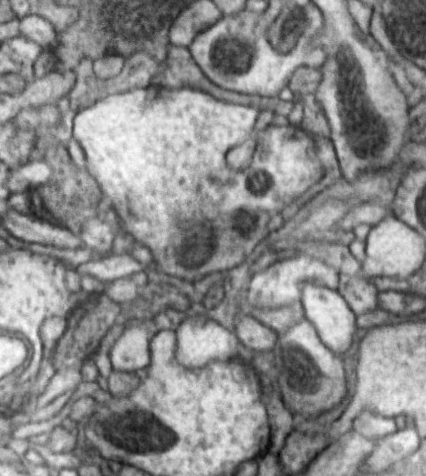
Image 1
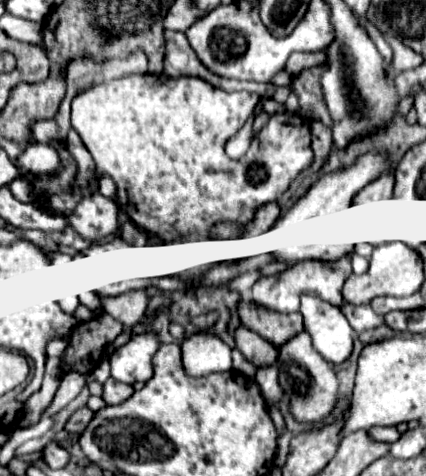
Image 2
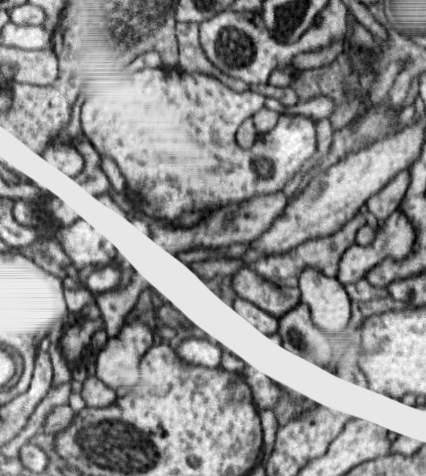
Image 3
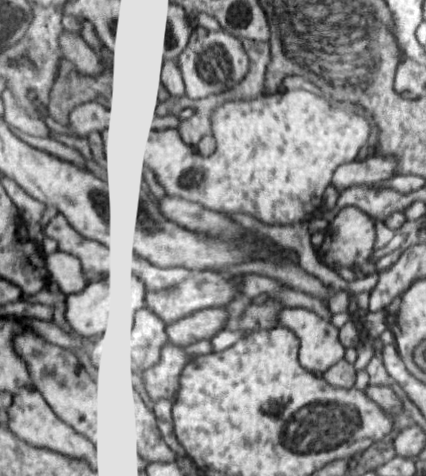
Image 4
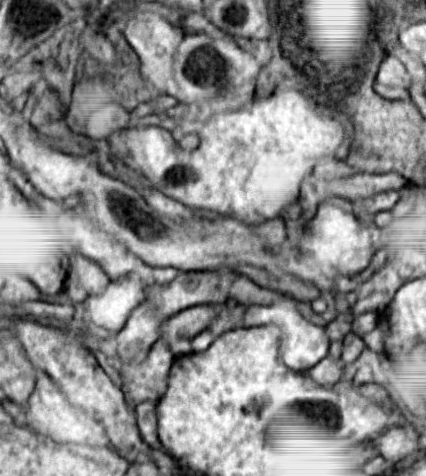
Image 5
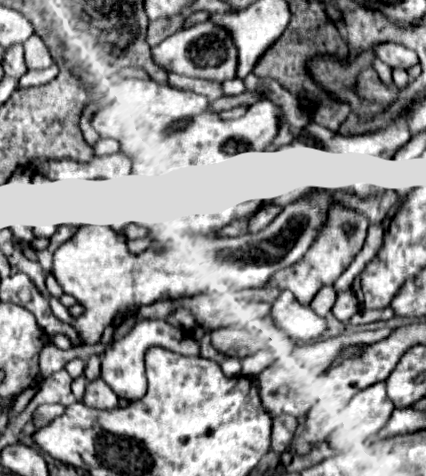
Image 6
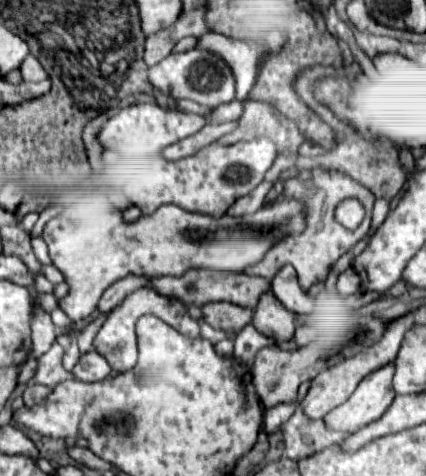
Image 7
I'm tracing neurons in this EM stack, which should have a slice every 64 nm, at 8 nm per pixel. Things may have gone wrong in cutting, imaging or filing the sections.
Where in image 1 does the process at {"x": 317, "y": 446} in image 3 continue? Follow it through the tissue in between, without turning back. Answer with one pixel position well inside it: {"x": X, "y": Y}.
{"x": 301, "y": 449}

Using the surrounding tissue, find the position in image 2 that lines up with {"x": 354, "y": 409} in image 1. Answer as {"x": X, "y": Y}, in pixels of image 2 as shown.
{"x": 356, "y": 420}

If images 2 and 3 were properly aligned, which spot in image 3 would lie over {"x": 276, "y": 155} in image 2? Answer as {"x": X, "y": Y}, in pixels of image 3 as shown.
{"x": 284, "y": 152}

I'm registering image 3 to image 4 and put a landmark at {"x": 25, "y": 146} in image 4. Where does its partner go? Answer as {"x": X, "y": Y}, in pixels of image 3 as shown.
{"x": 391, "y": 133}

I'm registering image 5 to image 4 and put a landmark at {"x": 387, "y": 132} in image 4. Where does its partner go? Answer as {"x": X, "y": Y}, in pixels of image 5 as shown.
{"x": 368, "y": 131}

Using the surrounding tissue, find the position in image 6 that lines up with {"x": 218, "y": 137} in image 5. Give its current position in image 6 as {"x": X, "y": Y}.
{"x": 202, "y": 112}

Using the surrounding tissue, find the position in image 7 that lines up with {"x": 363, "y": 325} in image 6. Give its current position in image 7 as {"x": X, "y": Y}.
{"x": 366, "y": 307}

